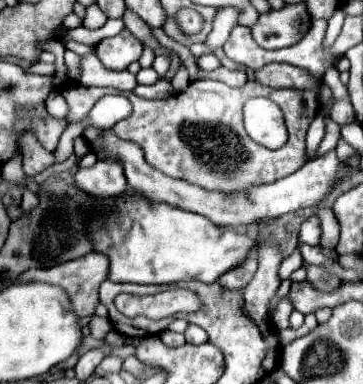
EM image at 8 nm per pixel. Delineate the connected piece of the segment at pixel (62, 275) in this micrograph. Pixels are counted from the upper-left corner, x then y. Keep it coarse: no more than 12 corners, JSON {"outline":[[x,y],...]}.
{"outline":[[87,253],[49,269],[31,269],[25,283],[61,287],[75,315],[99,303],[109,273],[107,257]]}

